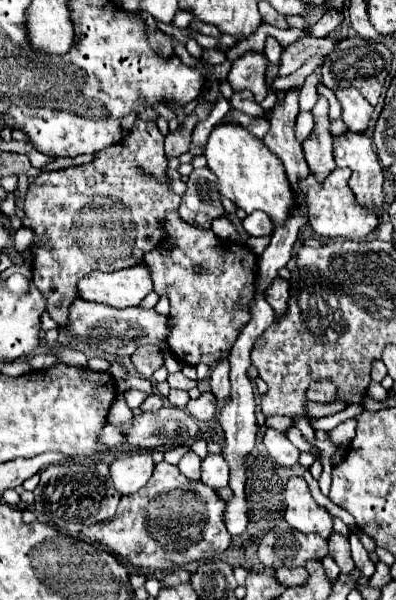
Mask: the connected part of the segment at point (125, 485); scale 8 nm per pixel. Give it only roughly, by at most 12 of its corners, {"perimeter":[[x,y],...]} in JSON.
{"perimeter":[[123,454],[111,462],[121,496],[141,490],[153,474],[149,454]]}

